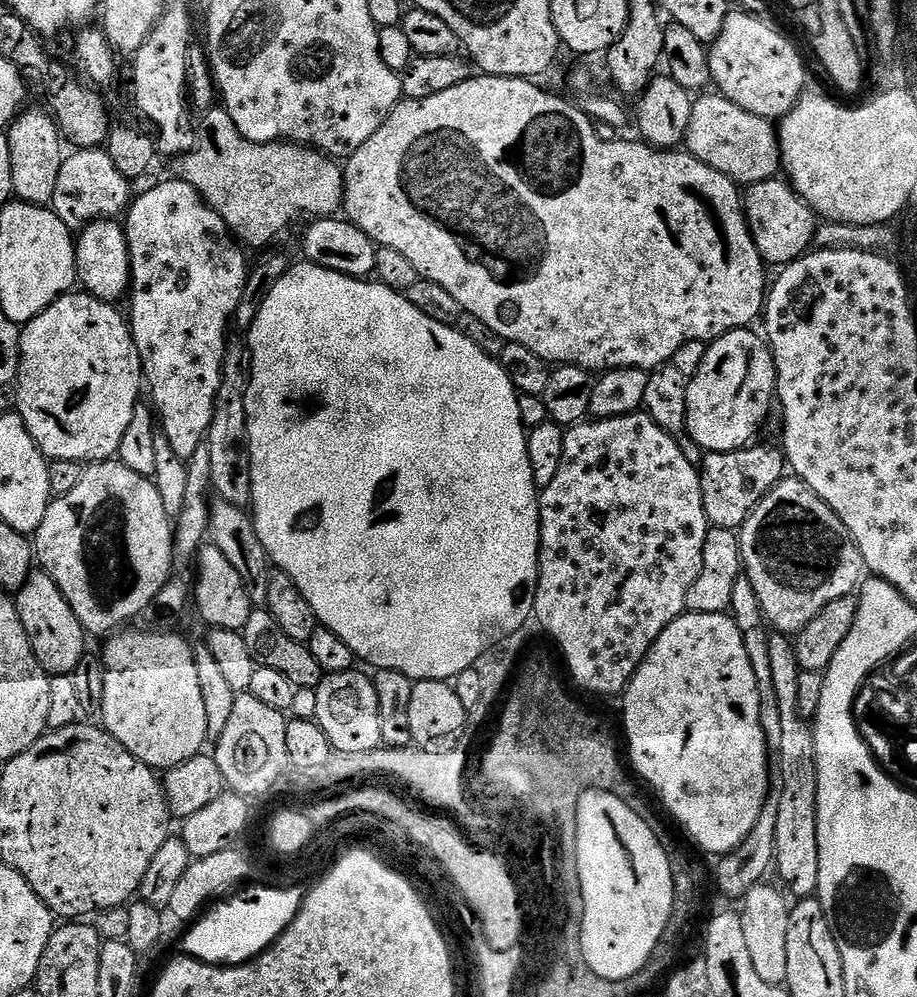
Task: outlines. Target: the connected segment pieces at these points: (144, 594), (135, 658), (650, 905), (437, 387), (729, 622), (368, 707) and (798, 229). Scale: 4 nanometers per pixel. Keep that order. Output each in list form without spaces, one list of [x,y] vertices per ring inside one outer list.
[[[119,459],[101,460],[89,463],[85,467],[82,474],[82,483],[76,489],[70,490],[70,494],[65,496],[55,497],[52,503],[48,505],[46,518],[42,518],[42,526],[38,526],[38,530],[34,534],[34,556],[38,561],[39,567],[47,572],[50,578],[54,578],[58,590],[62,590],[66,602],[70,602],[70,606],[74,610],[78,622],[84,627],[85,633],[92,635],[93,632],[96,636],[105,635],[104,637],[107,637],[109,634],[131,625],[128,623],[135,616],[139,617],[143,614],[150,606],[150,602],[154,602],[158,590],[162,590],[162,586],[166,586],[166,582],[172,573],[173,531],[174,521],[166,514],[166,506],[162,506],[162,497],[158,495],[155,480],[142,474],[134,474],[134,470],[130,470],[130,466],[121,464]]]
[[[120,630],[115,633],[107,641],[104,652],[102,651],[102,659],[104,661],[104,673],[106,674],[106,694],[102,696],[102,706],[100,707],[98,716],[102,718],[102,727],[122,746],[126,746],[126,750],[130,750],[130,754],[134,754],[134,758],[138,758],[146,766],[157,770],[167,770],[178,766],[182,762],[186,762],[190,758],[201,755],[205,751],[204,744],[209,743],[208,731],[206,730],[206,705],[202,699],[202,689],[198,682],[198,666],[196,665],[196,653],[193,645],[188,645],[177,633],[172,630],[148,630],[152,632],[128,632],[132,630]]]
[[[593,790],[582,794],[582,798],[578,802],[578,810],[576,811],[576,841],[578,842],[579,890],[584,903],[584,915],[580,917],[580,952],[584,956],[586,966],[590,966],[590,970],[594,970],[594,974],[598,974],[598,978],[625,980],[634,974],[638,974],[638,970],[642,970],[646,966],[646,962],[651,960],[654,950],[670,922],[670,914],[674,910],[674,898],[676,897],[670,858],[666,854],[666,850],[660,845],[657,829],[650,827],[625,800],[609,792]]]
[[[307,262],[293,263],[292,268],[284,273],[278,282],[275,282],[270,294],[266,295],[266,300],[263,302],[257,318],[254,319],[252,328],[246,332],[246,343],[252,354],[252,377],[246,390],[248,457],[252,463],[250,466],[250,478],[252,479],[250,515],[254,522],[254,530],[258,530],[258,538],[262,541],[262,546],[266,546],[269,561],[279,571],[290,574],[290,578],[294,578],[298,590],[302,590],[306,602],[310,602],[310,606],[314,609],[317,621],[323,627],[334,630],[334,634],[338,634],[338,638],[342,638],[342,642],[346,642],[346,646],[350,646],[350,650],[354,650],[357,661],[364,663],[365,660],[366,663],[373,664],[373,669],[376,670],[381,668],[398,670],[402,674],[411,676],[413,681],[451,681],[458,673],[473,667],[476,659],[489,648],[493,648],[500,640],[508,635],[519,633],[528,616],[533,615],[536,606],[536,583],[540,577],[540,501],[534,474],[530,470],[528,432],[518,414],[520,396],[510,382],[506,370],[502,370],[499,359],[487,356],[477,344],[470,342],[470,338],[464,336],[459,327],[428,318],[422,310],[418,310],[411,304],[407,295],[390,290],[385,284],[373,282],[368,278],[338,274],[329,268]]]
[[[685,611],[679,616],[654,642],[650,654],[642,662],[634,674],[634,678],[624,689],[622,701],[624,700],[624,732],[628,735],[628,752],[632,755],[632,764],[636,767],[635,775],[641,781],[645,780],[654,791],[660,795],[662,803],[668,807],[668,812],[688,831],[688,836],[704,852],[709,852],[713,858],[721,858],[732,852],[742,842],[754,824],[758,821],[758,814],[762,813],[762,806],[766,800],[768,788],[768,763],[770,755],[767,748],[766,738],[763,736],[762,724],[759,722],[759,694],[758,683],[755,678],[754,669],[750,664],[750,657],[746,652],[746,643],[743,635],[739,632],[731,615],[719,612],[718,614],[698,614],[697,612]]]
[[[360,670],[325,675],[321,684],[316,687],[318,694],[318,714],[315,721],[320,729],[330,738],[333,749],[337,753],[353,756],[354,754],[366,754],[366,750],[374,750],[382,745],[382,722],[378,718],[378,694],[372,685],[373,677],[363,676]]]
[[[773,178],[747,185],[743,193],[744,213],[748,229],[762,254],[765,265],[783,266],[792,264],[799,256],[813,247],[818,227],[818,217],[802,197],[784,178]]]

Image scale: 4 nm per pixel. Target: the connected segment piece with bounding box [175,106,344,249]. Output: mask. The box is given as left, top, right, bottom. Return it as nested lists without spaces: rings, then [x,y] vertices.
[[[214,106],[199,117],[196,145],[188,155],[179,157],[175,164],[175,175],[194,186],[200,197],[224,219],[237,241],[249,249],[266,247],[299,216],[332,218],[344,206],[344,170],[335,159],[311,146],[295,142],[250,142],[240,133],[238,126],[234,126],[234,118],[230,118],[227,108],[223,106]]]

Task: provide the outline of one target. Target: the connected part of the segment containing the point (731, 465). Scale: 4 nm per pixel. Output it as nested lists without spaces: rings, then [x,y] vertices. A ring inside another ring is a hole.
[[[756,447],[739,448],[733,452],[704,453],[704,459],[701,461],[698,471],[700,473],[700,485],[702,486],[702,506],[706,506],[706,518],[711,527],[740,529],[746,522],[746,518],[758,506],[758,502],[762,498],[766,498],[766,494],[770,494],[770,490],[774,490],[778,481],[785,479],[786,461],[783,451],[779,447]]]

